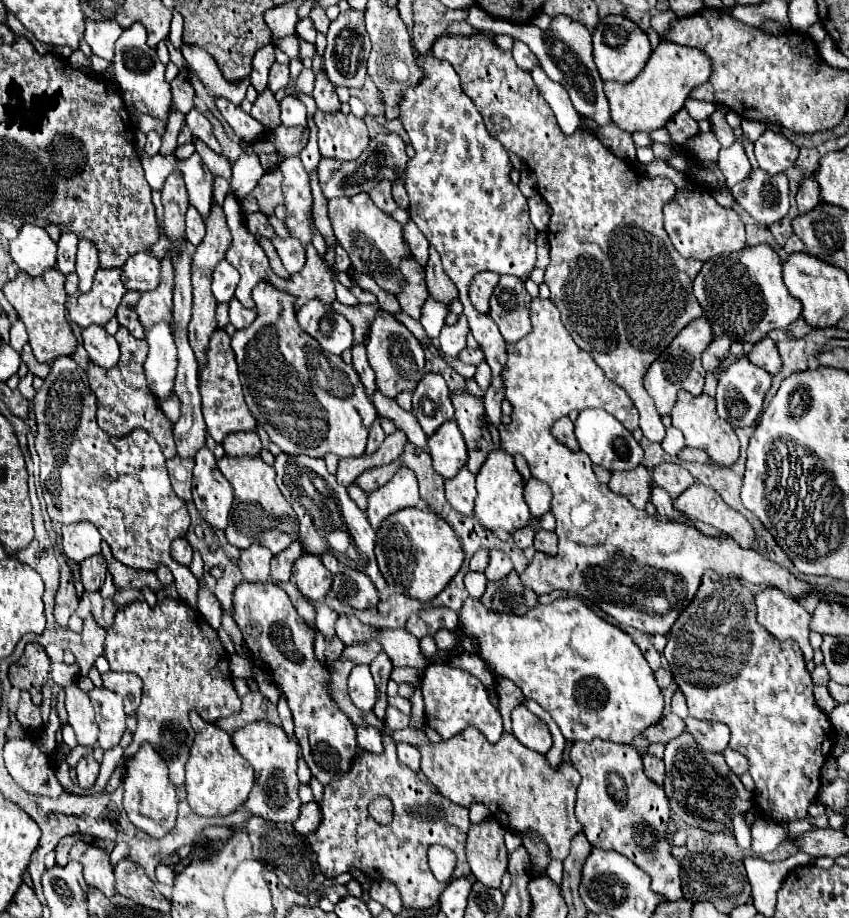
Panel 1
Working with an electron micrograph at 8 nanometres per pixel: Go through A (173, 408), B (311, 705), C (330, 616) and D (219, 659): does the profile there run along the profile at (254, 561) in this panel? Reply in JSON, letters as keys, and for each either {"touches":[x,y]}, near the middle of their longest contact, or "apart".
{"A":"apart","B":{"touches":[256,582]},"C":"apart","D":"apart"}

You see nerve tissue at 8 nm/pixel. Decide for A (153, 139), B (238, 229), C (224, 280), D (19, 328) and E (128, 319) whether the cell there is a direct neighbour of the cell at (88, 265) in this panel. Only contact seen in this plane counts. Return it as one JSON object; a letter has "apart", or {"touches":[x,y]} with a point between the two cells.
{"A":"apart","B":"apart","C":"apart","D":"apart","E":"apart"}

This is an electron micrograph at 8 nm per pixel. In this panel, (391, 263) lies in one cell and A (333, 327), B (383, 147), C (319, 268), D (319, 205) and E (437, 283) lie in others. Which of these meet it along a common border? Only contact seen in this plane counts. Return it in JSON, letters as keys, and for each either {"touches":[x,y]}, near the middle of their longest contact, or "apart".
{"A":"apart","B":{"touches":[348,196]},"C":"apart","D":{"touches":[331,222]},"E":"apart"}

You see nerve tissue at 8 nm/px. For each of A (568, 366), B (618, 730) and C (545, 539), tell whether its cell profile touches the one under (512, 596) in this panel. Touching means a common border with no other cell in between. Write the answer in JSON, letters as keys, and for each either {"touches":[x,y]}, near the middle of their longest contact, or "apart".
{"A":{"touches":[528,586]},"B":{"touches":[509,613]},"C":"apart"}

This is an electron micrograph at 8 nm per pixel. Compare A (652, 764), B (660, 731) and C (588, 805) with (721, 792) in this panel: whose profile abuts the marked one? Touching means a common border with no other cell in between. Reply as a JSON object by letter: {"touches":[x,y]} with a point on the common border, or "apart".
{"A":{"touches":[664,771]},"B":{"touches":[675,737]},"C":{"touches":[667,801]}}

